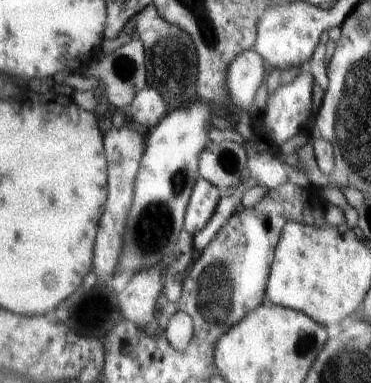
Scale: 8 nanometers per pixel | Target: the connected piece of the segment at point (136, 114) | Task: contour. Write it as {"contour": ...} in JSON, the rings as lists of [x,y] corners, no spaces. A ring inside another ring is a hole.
{"contour":[[[142,89],[127,108],[128,115],[135,122],[135,125],[144,125],[145,131],[156,126],[162,113],[166,115],[166,101],[160,99],[160,93],[156,89]],[[152,123],[152,127],[148,127]]]}

